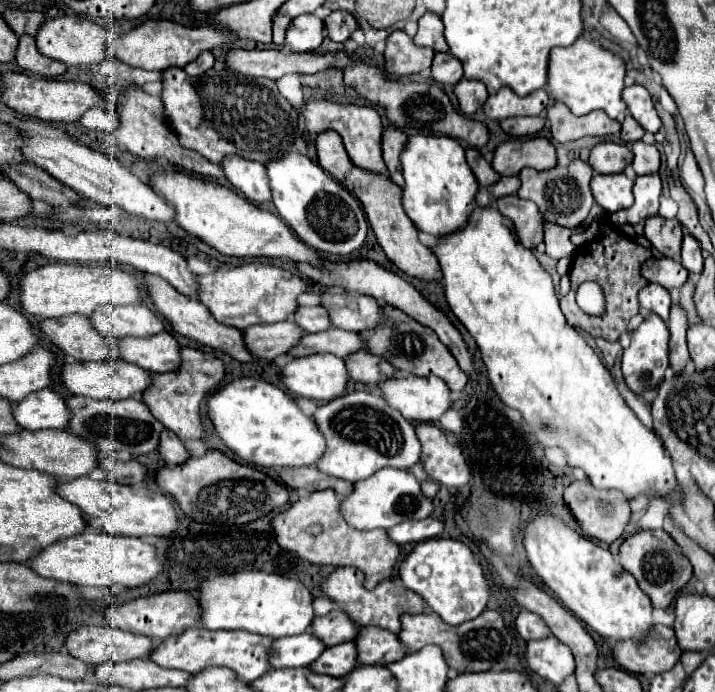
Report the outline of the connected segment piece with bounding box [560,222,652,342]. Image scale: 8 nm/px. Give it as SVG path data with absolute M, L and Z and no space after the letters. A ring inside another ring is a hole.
M600 222L600 226L602 226L600 236L588 244L576 248L576 252L574 252L572 266L568 272L570 282L572 282L572 290L564 298L560 298L560 308L572 326L586 330L594 338L604 338L608 342L616 342L620 338L620 334L628 332L630 318L638 314L638 308L640 308L638 292L648 284L640 276L640 266L642 266L642 262L646 262L652 256L652 252L648 248L636 244L634 240L628 240L622 232L618 232L618 228L610 226L608 222ZM588 280L600 284L600 288L604 292L606 310L600 316L590 316L586 312L582 312L574 300L578 286Z

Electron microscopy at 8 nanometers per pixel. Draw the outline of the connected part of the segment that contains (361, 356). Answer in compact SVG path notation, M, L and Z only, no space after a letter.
M364 350L350 354L344 362L348 366L348 376L354 382L362 382L362 384L378 384L396 374L396 368L388 360L368 354Z

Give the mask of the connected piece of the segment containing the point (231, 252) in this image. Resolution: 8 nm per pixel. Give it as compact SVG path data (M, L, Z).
M182 172L156 174L152 176L150 186L176 208L176 222L188 234L204 240L226 256L272 256L290 258L294 262L318 262L320 258L316 250L308 248L294 236L294 232L280 216L260 210L226 186L204 182Z

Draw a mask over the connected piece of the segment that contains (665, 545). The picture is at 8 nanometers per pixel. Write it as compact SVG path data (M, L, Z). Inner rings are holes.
M640 530L626 538L620 546L620 564L636 578L640 590L652 600L654 608L668 608L682 586L692 578L688 558L664 530Z

